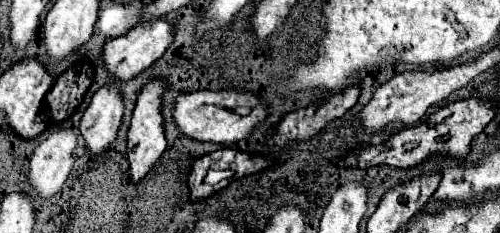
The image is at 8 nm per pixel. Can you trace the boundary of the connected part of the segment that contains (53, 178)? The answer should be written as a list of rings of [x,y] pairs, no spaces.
[[[66,123],[40,141],[30,159],[30,183],[34,195],[50,199],[62,189],[72,171],[76,145],[78,133],[74,133]]]

